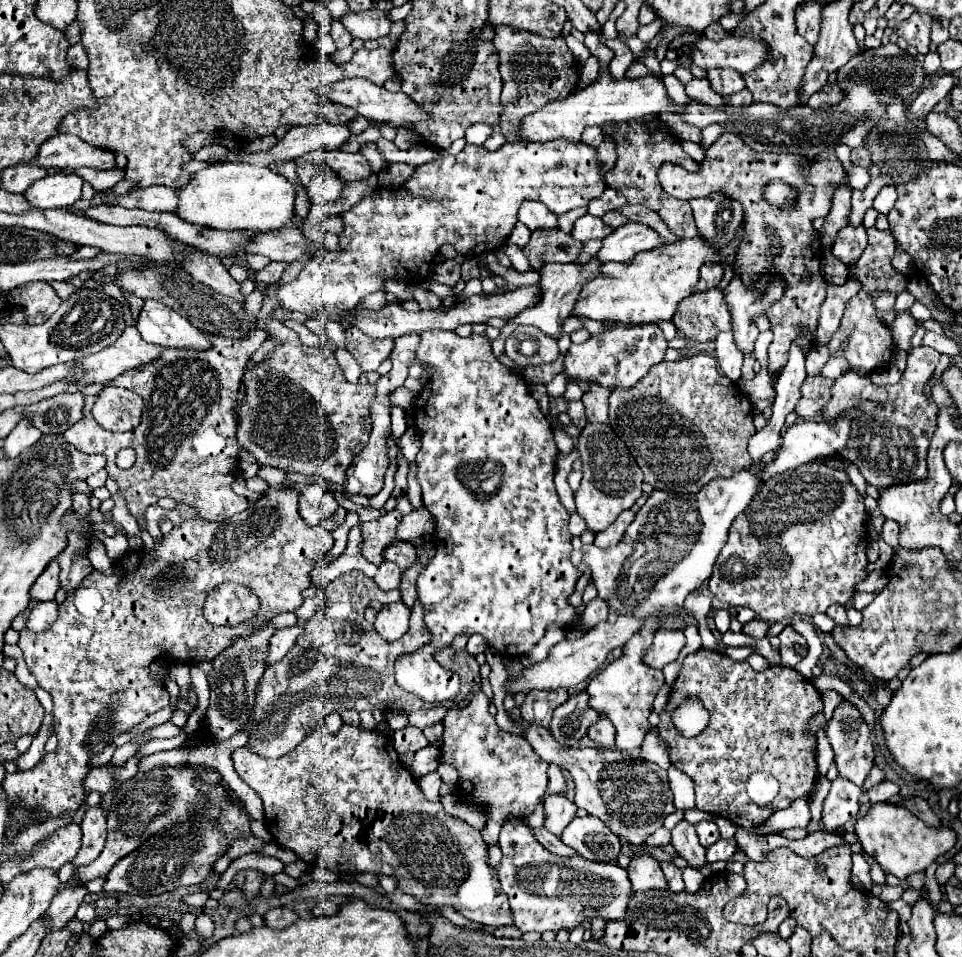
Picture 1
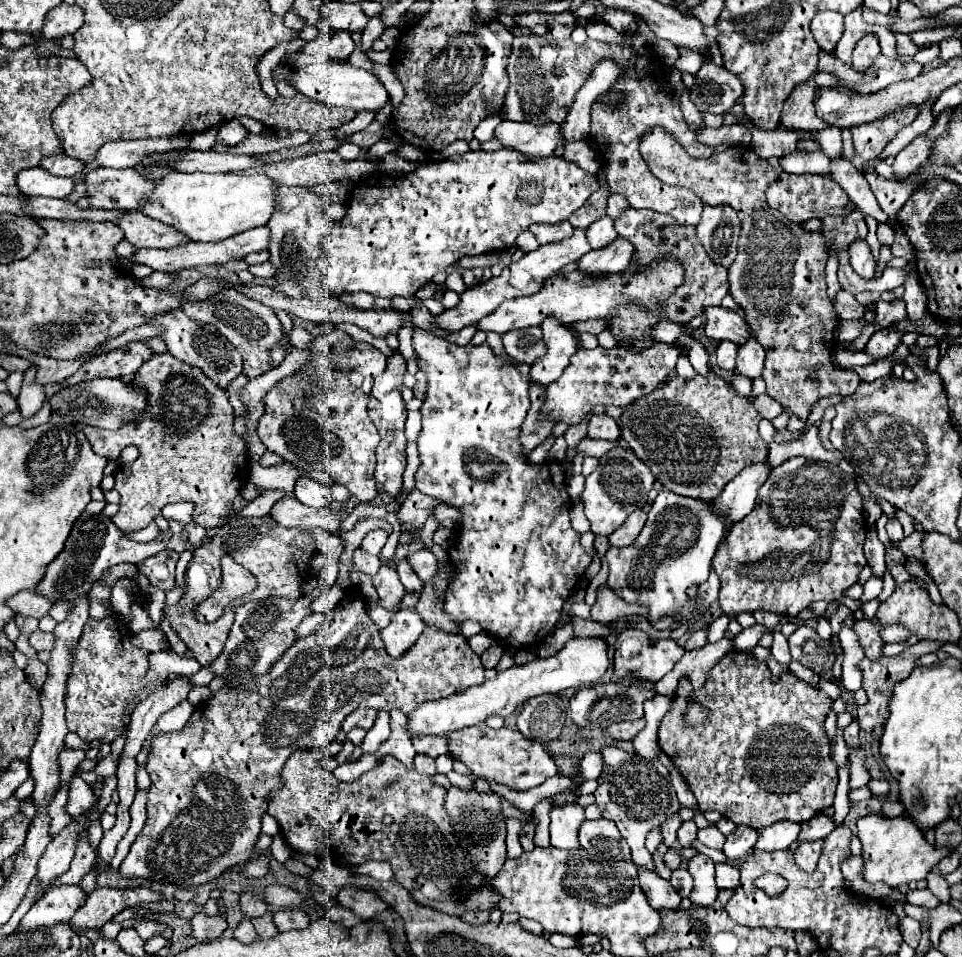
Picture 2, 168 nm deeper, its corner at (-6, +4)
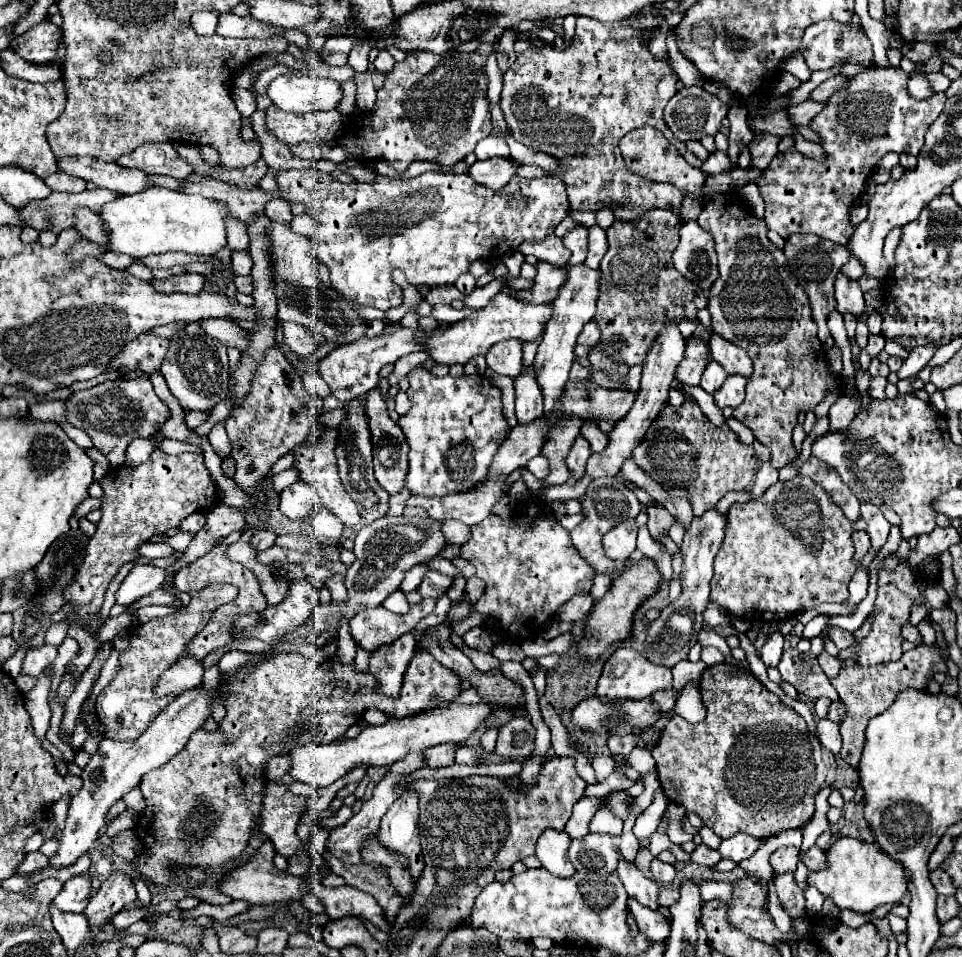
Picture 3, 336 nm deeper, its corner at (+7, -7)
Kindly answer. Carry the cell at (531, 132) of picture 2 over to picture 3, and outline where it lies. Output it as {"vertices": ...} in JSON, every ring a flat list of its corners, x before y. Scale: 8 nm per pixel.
{"vertices":[[486,159,476,161,468,173,476,183,492,191,500,191,500,187,504,187,516,175,516,169,518,165,514,165,510,159]]}

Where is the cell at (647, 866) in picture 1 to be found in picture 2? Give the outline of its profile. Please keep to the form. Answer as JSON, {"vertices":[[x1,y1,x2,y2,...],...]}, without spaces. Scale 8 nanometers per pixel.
{"vertices":[[645,868,639,870,639,884,649,900,649,904,655,908,655,910,661,910,661,908,677,908,677,904,681,902,681,896,679,892,671,886,669,880,657,876,655,872,647,872]]}

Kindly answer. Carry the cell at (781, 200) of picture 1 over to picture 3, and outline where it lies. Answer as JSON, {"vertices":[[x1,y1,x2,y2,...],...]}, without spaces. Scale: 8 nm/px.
{"vertices":[[870,67,854,77,848,77,846,85,828,99,824,109,810,123,810,129,822,139,820,145,828,157,822,162,817,162,794,149,788,149,785,156,779,152,763,171,762,176,756,179,760,195,766,203,764,221,768,229,776,231,784,239,794,233,814,233,838,245,848,243,848,237,854,231,850,223,850,209,862,195,864,185,868,183,876,163,890,151,918,155,920,147,924,145,926,129,942,113,946,93,936,93,930,99,918,101,908,93,908,79,908,73,894,67]]}

